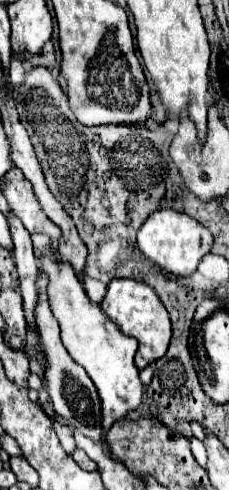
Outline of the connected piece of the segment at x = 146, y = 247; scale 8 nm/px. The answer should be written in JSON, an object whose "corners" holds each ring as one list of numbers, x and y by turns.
{"corners":[[157,209,145,219,141,229,137,231,137,247,141,249,141,253,159,267,163,267,165,271,181,277,191,275,197,269,197,263,201,261,203,255,211,251,211,245,213,245,211,231,203,227,197,219,175,209]]}

